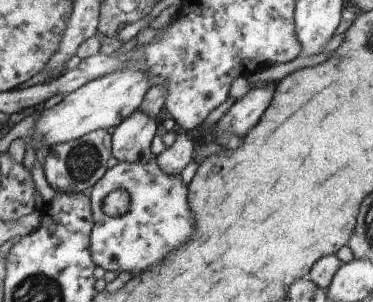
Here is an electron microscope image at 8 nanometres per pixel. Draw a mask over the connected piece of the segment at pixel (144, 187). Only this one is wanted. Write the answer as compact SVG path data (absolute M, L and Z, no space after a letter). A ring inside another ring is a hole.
M155 156L154 159L145 164L121 161L111 167L106 172L106 175L94 186L91 195L95 217L91 248L93 249L92 256L95 264L106 271L129 272L133 276L139 276L141 272L145 272L153 264L159 264L161 260L165 260L165 256L171 250L183 246L195 232L196 218L190 207L189 194L189 184L185 184L180 175L164 171L164 168L159 164L158 156ZM119 189L129 192L131 199L130 209L123 216L112 217L103 210L104 200L114 190Z

